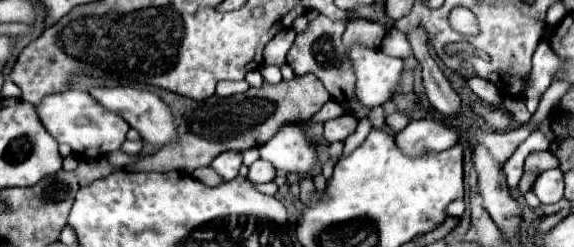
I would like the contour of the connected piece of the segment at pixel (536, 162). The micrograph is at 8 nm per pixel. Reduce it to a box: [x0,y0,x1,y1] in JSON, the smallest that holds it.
[518,150,558,194]

